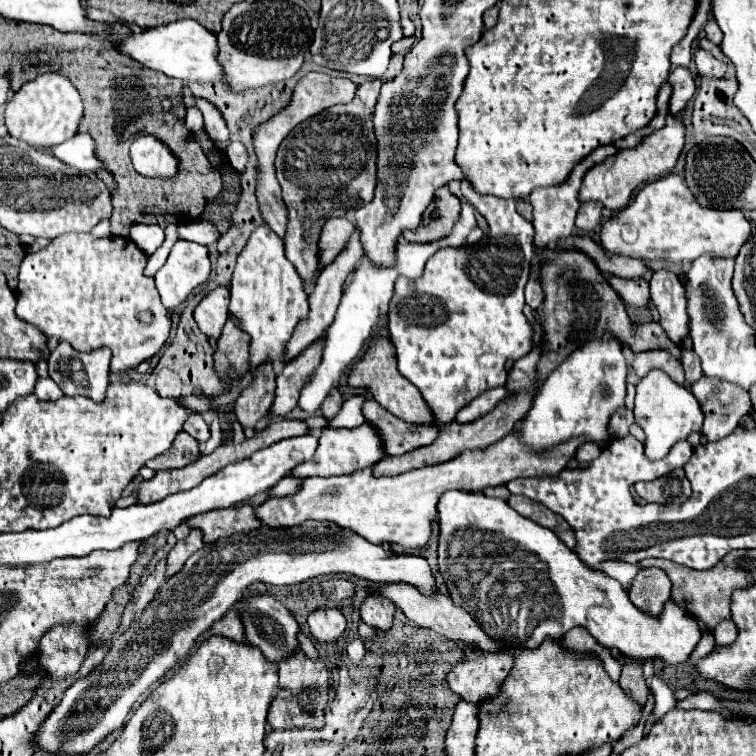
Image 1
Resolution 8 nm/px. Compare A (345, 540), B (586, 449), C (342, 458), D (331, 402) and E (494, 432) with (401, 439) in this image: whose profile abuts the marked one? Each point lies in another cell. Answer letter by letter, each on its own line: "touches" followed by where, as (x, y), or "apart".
A: apart
B: apart
C: touches (377, 435)
D: apart
E: touches (416, 447)

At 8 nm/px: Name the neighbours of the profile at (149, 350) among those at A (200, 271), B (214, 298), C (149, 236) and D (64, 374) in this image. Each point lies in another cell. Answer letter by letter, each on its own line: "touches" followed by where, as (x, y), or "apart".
A: touches (159, 295)
B: apart
C: touches (136, 246)
D: touches (90, 351)

